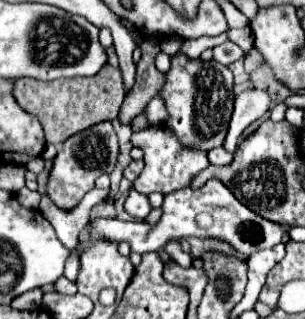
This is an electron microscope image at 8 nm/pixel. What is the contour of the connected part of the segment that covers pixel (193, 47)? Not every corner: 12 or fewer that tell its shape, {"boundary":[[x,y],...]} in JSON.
{"boundary":[[228,32],[212,38],[184,40],[180,52],[198,58],[206,48],[228,40]]}

